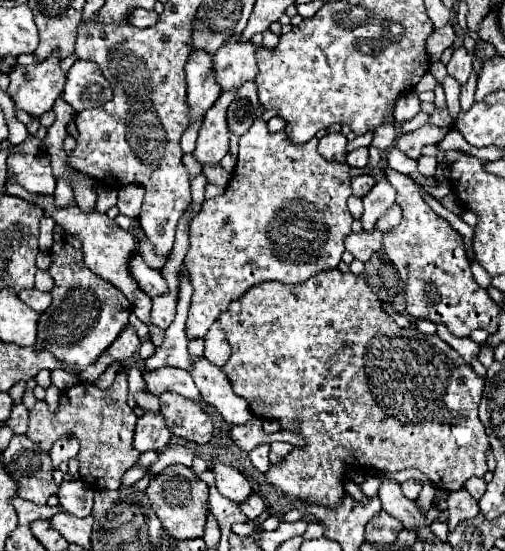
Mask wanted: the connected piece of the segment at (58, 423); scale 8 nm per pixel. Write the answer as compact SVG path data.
M122 369L114 385L106 391L98 389L92 383L78 383L60 395L60 403L56 411L48 411L46 401L36 401L26 437L30 437L42 451L50 451L52 443L62 437L76 437L80 441L80 451L76 461L80 463L80 477L94 489L118 489L120 477L138 461L138 453L132 447L134 427L136 427L136 413L126 403L128 397L128 373Z

